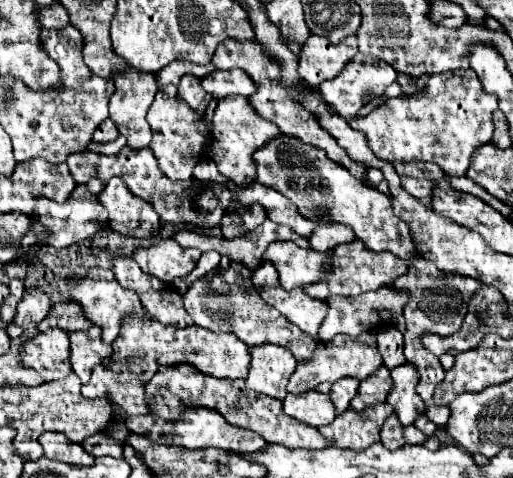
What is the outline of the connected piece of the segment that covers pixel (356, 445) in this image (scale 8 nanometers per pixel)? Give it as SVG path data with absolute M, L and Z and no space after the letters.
M378 404L374 408L368 408L364 412L354 412L348 408L336 420L324 428L318 428L318 432L332 442L334 448L350 448L350 450L364 450L374 442L380 442L380 428L384 420L392 414L392 408L388 404Z

